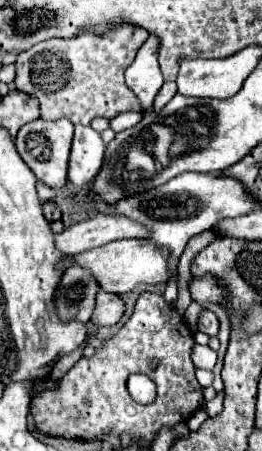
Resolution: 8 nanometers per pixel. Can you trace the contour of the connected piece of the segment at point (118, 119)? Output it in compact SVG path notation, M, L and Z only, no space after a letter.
M121 112L109 120L109 126L113 132L123 132L123 130L135 126L141 120L141 116L143 116L141 112Z

